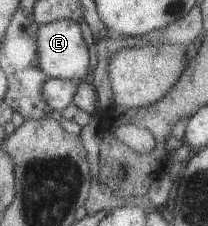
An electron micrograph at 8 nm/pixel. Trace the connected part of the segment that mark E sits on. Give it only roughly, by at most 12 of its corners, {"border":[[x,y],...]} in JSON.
{"border":[[77,22],[39,24],[47,78],[86,79],[89,54]]}

